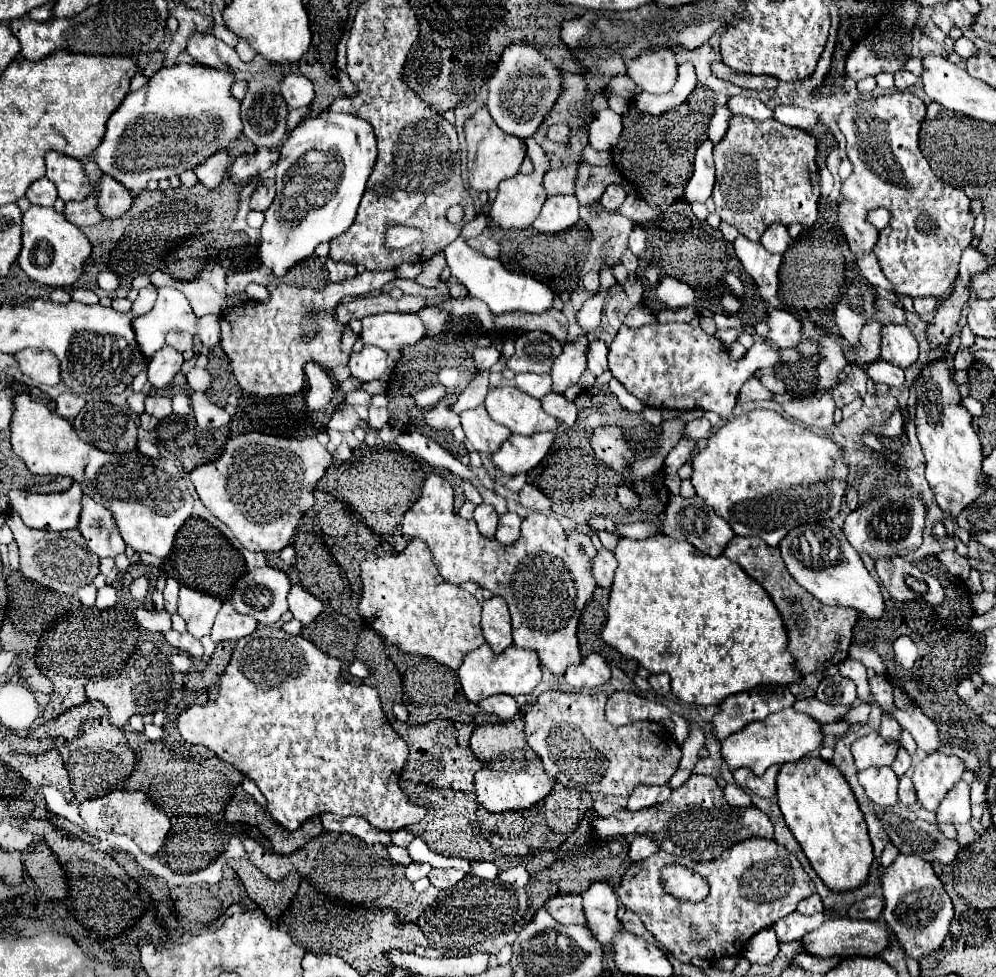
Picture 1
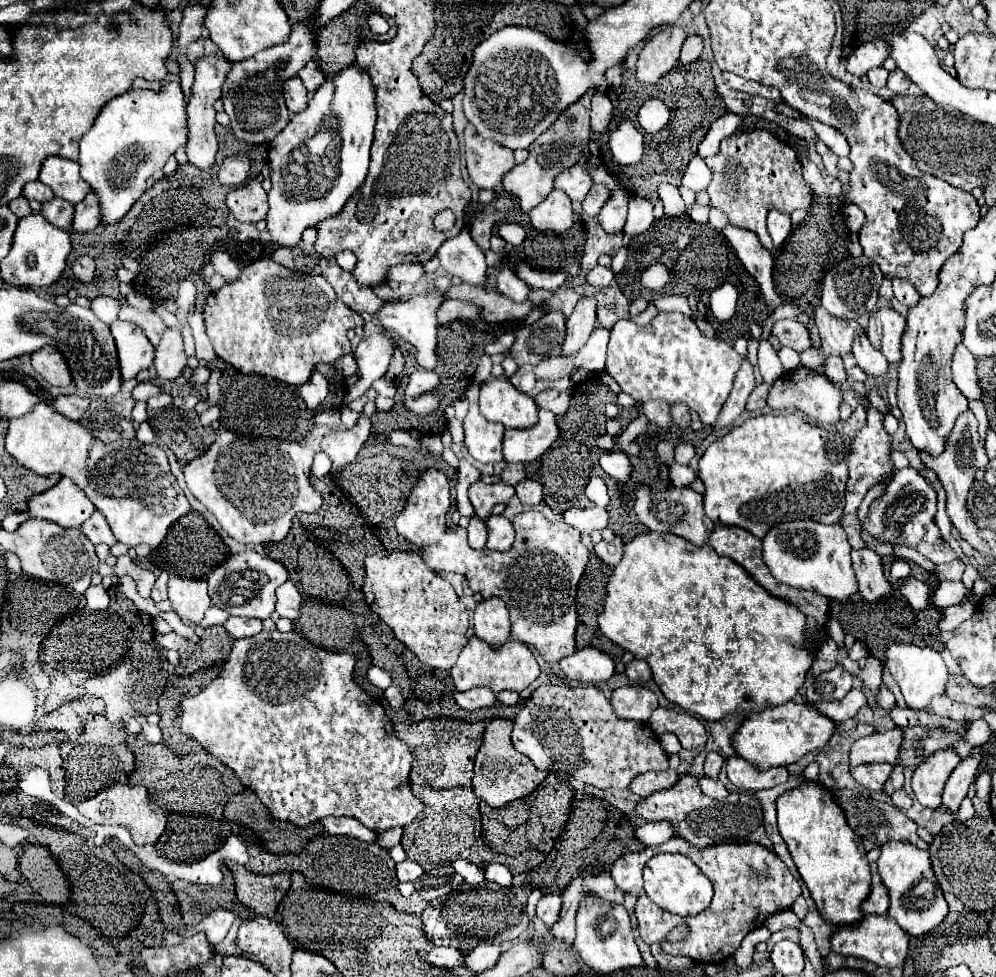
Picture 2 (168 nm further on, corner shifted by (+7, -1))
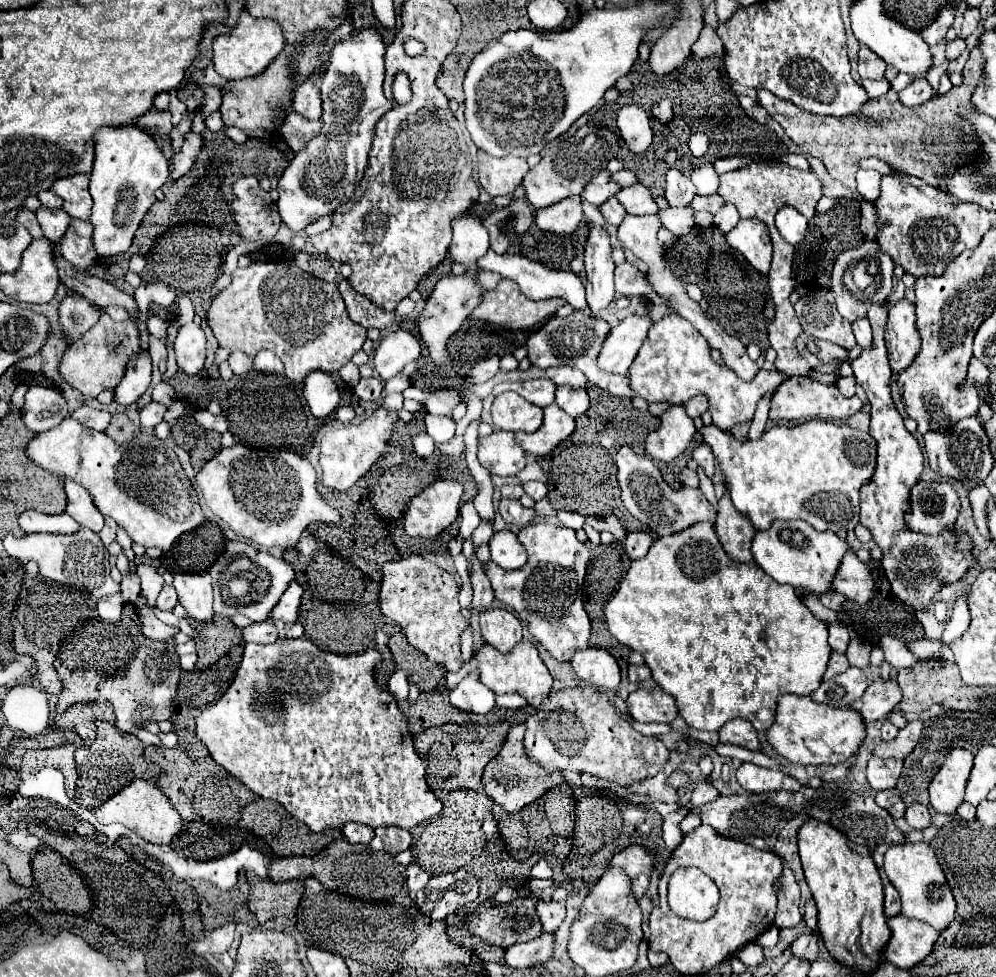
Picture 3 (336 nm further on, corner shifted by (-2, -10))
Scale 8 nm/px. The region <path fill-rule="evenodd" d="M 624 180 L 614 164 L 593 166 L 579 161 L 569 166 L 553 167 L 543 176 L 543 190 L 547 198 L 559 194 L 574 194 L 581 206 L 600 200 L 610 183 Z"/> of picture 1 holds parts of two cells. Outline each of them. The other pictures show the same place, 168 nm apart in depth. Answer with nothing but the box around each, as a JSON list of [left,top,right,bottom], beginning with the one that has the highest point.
[[575,161,624,206],[543,163,578,198]]

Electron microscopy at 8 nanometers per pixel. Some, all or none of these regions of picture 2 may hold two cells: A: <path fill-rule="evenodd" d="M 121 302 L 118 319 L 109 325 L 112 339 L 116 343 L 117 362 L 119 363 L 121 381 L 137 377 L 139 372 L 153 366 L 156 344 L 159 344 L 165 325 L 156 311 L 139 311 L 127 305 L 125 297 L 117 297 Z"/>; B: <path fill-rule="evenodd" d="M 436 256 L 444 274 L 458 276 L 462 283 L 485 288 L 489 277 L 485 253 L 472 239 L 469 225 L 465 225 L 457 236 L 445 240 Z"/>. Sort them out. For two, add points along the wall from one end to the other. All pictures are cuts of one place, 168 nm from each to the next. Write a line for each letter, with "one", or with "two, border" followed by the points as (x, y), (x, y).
A: two, border (118, 319), (133, 323), (154, 345)
B: one

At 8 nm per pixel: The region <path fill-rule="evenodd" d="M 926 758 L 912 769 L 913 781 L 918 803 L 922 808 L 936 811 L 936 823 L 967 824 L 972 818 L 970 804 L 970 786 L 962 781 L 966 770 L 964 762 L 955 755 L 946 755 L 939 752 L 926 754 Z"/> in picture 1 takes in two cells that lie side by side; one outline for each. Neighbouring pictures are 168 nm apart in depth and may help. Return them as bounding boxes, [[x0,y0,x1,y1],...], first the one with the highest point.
[[910,752,966,811],[936,781,972,824]]

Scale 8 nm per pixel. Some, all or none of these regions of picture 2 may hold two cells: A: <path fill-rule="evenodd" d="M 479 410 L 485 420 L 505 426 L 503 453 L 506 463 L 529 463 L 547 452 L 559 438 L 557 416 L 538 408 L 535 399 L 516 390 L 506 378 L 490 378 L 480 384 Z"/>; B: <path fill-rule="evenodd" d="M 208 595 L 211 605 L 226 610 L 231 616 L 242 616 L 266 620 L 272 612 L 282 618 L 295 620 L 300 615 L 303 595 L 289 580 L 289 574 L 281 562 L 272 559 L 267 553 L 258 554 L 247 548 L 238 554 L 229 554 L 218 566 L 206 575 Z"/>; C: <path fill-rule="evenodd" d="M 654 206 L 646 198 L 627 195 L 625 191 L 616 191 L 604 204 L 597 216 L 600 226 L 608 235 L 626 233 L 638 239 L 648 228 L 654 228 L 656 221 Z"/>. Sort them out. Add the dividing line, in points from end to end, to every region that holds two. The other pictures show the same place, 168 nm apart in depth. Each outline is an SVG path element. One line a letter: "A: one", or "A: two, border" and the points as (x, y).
A: two, border (539, 408), (534, 425), (524, 428), (507, 427), (505, 429)
B: two, border (288, 580), (284, 581), (275, 590), (275, 611)
C: two, border (629, 195), (624, 223), (625, 232)

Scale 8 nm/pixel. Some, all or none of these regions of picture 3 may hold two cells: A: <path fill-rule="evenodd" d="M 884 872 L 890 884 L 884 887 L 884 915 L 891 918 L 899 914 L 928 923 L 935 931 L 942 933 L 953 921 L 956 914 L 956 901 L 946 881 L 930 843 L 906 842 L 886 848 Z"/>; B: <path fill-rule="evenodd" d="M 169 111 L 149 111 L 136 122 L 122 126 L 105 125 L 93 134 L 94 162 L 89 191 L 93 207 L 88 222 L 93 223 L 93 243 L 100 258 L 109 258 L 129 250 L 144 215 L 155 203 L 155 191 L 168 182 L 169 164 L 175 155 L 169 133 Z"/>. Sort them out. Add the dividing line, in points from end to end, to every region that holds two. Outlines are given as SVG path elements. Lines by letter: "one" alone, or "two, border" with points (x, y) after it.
A: two, border (890, 883), (898, 892), (901, 903), (900, 913)
B: two, border (136, 122), (141, 123), (153, 135), (155, 141), (170, 159)

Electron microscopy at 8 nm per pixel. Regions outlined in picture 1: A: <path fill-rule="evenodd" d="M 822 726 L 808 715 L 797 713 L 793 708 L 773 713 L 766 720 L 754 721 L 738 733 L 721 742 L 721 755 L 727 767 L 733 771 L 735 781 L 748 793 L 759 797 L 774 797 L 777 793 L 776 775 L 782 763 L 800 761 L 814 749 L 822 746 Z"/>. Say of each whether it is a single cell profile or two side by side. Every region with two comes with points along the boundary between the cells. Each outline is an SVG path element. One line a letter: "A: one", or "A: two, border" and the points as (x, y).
A: two, border (779, 766), (773, 764), (759, 775), (755, 775), (746, 767), (737, 768), (733, 772)

